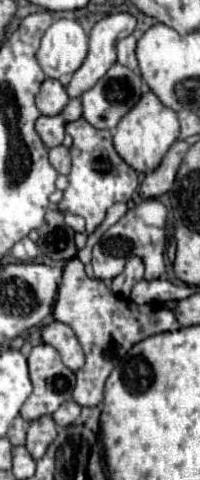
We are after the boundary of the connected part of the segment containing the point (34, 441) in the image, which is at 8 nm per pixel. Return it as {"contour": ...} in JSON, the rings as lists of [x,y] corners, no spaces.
{"contour":[[[43,416],[35,422],[31,422],[31,428],[27,432],[27,450],[29,450],[29,454],[35,460],[39,460],[45,454],[47,446],[55,440],[55,436],[57,436],[57,426],[55,426],[51,416]]]}

